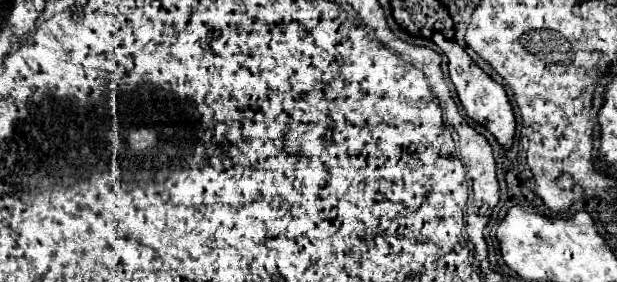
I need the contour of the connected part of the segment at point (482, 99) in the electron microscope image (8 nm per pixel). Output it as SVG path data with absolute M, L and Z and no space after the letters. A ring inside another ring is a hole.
M436 32L432 36L432 42L436 42L442 52L448 56L448 68L450 68L450 80L454 82L456 86L456 92L458 92L458 98L466 110L466 114L476 120L478 124L482 124L496 140L502 148L510 148L512 146L512 138L514 138L514 128L516 128L516 122L514 122L514 112L512 112L512 106L510 106L510 100L504 92L504 88L494 82L484 70L480 70L472 58L464 52L464 48L452 40L446 40L440 32Z

